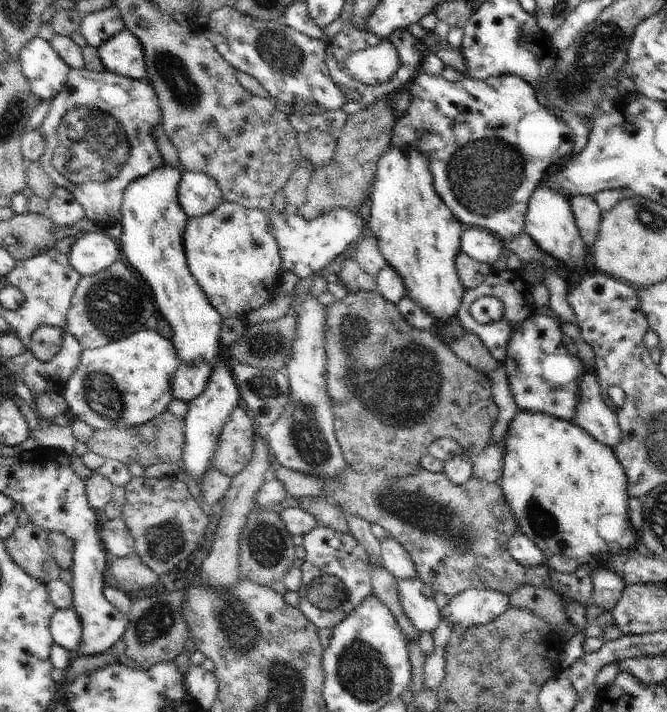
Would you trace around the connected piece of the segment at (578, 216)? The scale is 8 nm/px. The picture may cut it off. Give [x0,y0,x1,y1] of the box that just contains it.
[570,196,603,247]

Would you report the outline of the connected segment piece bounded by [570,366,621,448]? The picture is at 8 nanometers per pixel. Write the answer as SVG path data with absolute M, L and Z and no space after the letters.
M586 366L584 374L580 376L579 401L576 405L574 418L570 422L574 423L580 428L583 428L597 441L600 441L602 444L608 445L609 447L614 448L614 446L620 442L621 430L616 413L612 412L612 410L608 408L608 405L601 397L601 386L596 372L586 372Z

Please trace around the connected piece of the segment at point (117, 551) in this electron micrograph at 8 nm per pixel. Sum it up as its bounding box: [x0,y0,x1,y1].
[98,519,135,559]

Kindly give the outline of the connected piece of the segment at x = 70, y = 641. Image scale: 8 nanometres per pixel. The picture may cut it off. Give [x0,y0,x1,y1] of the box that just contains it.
[49,608,82,655]

